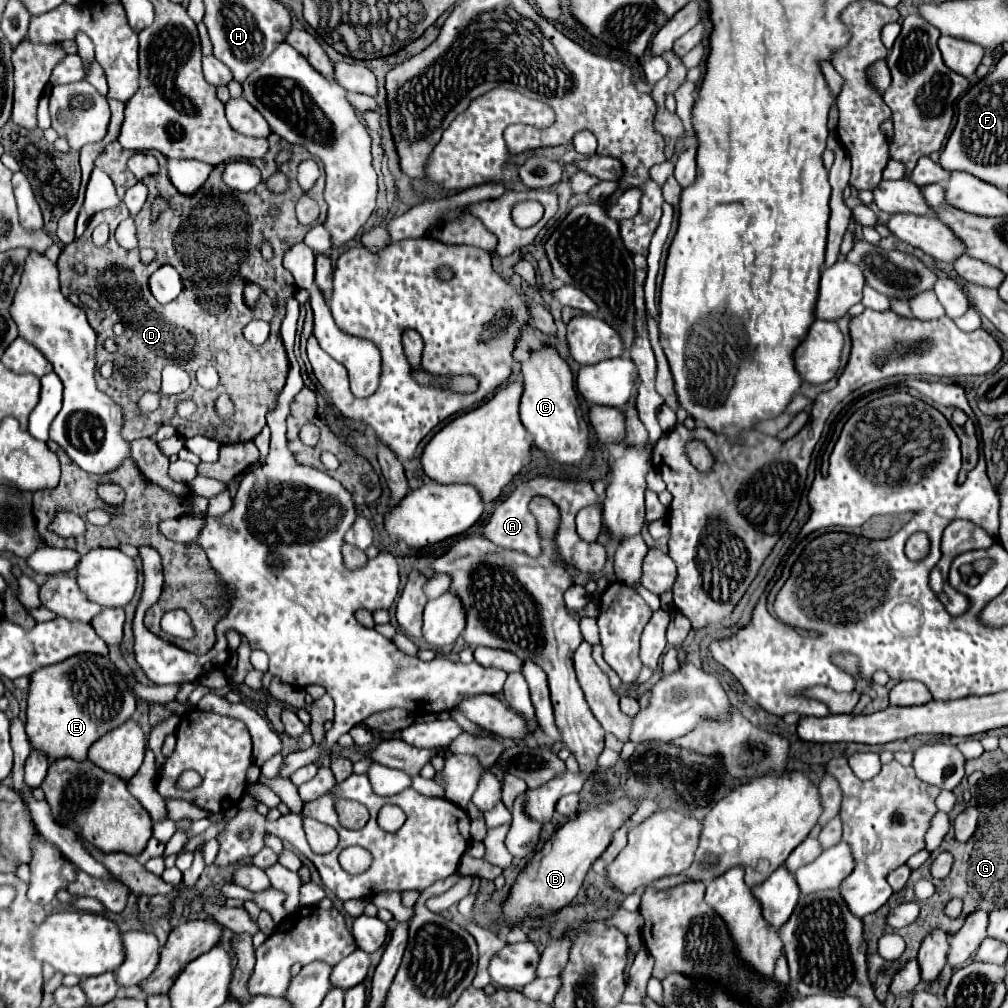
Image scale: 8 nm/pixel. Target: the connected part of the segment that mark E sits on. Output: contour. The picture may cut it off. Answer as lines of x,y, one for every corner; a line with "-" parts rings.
78,654
60,664
44,666
30,676
30,694
28,694
28,710
26,710
26,734
32,748
46,752
48,762
60,758
84,760
88,748
110,730
128,722
128,718
136,710
136,698
130,692
122,672
104,656
96,654

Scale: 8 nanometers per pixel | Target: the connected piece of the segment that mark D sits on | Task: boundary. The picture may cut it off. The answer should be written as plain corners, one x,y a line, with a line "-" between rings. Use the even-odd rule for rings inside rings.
270,134
268,138
270,150
262,160
256,160
256,166
262,172
262,184
258,184
254,190
248,194
230,190
222,182
222,170
224,166
216,166
214,172
210,174
208,182
192,196
180,194
174,184
168,180
168,170
166,170
166,156
162,152
150,150
158,162
160,162
160,172
156,176
142,178
142,182
148,186
148,200
142,206
142,210
136,214
134,224
138,228
138,248
126,250
116,244
114,240
114,230
116,226
130,216
128,208
124,202
120,202
116,208
102,210
92,216
86,232
76,238
72,244
66,244
62,248
62,254
58,258
58,270
60,270
60,286
62,294
68,296
76,306
80,306
78,294
80,292
90,292
102,306
98,314
92,314
92,310
86,310
88,322
94,328
98,342
104,342
106,338
114,338
112,334
112,322
114,318
120,320
126,328
126,332
118,338
114,338
118,350
114,354
106,352
102,344
96,346
96,360
98,366
104,360
112,360
114,372
108,380
96,380
98,388
112,396
116,404
122,406
124,412
124,428
122,436
126,440
136,440
136,438
152,438
156,430
162,424
172,424
182,438
190,436
208,436
212,440
218,440
220,444
234,444
234,442
250,442
254,436
262,430
266,424
264,414
268,410
268,394
276,394
282,384
285,384
289,365
286,360
286,352
280,340
280,318
276,314
274,302
262,292
256,306
248,306
244,298
244,284
256,284
260,288
272,288
282,304
282,300
290,298
296,290
292,274
284,270
282,266
282,256
288,248
294,244
302,242
308,230
314,224
322,224
326,218
326,202
322,198
324,190
324,178
318,178
316,184
304,192
298,182
296,182
296,168
302,160
310,158
310,154
304,148
292,146
286,140
282,140
278,134
-
280,150
290,150
292,158
284,162
282,166
276,164
276,154
-
276,170
282,170
288,174
292,186
288,192
274,196
266,188
266,178
274,174
-
302,194
308,194
314,198
320,206
320,216
314,224
300,224
294,214
294,206
-
156,196
166,196
170,200
170,210
164,212
156,222
150,220
150,204
-
270,208
278,208
280,214
274,218
274,242
272,246
272,260
262,258
262,242
268,238
268,228
266,224
270,222
-
98,222
108,222
110,224
110,240
106,246
96,248
92,244
92,230
98,226
-
150,246
156,248
158,258
154,264
144,266
140,262
138,250
-
74,264
86,264
88,274
86,276
76,276
74,274
-
162,264
170,264
178,270
178,274
184,280
184,290
182,296
176,300
160,306
156,298
152,296
148,288
148,278
156,268
-
250,320
266,320
270,322
270,336
262,346
254,346
244,340
242,330
-
166,364
180,364
190,376
192,376
192,386
190,390
178,394
178,396
162,396
160,408
150,414
150,416
138,416
136,412
136,400
146,392
146,390
160,390
160,372
-
212,364
218,374
220,374
220,384
216,390
204,390
196,384
194,374
198,368
-
218,394
238,394
238,404
236,412
230,420
222,420
214,414
214,400
-
182,400
192,400
196,404
196,412
188,418
180,418
176,414
176,404

